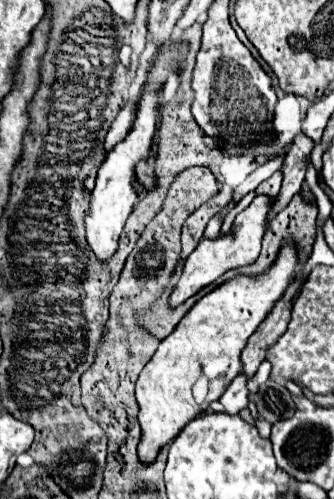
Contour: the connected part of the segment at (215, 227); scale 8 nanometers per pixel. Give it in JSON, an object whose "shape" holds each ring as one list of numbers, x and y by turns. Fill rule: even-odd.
{"shape":[[236,202,234,204,226,204,216,216,212,216,210,218,210,222,208,222,208,226,206,226,206,232,204,232,204,236,208,236,208,238,214,238,218,232,220,232,220,228,222,228,222,222,224,222,224,218,234,210,234,206,236,206]]}

